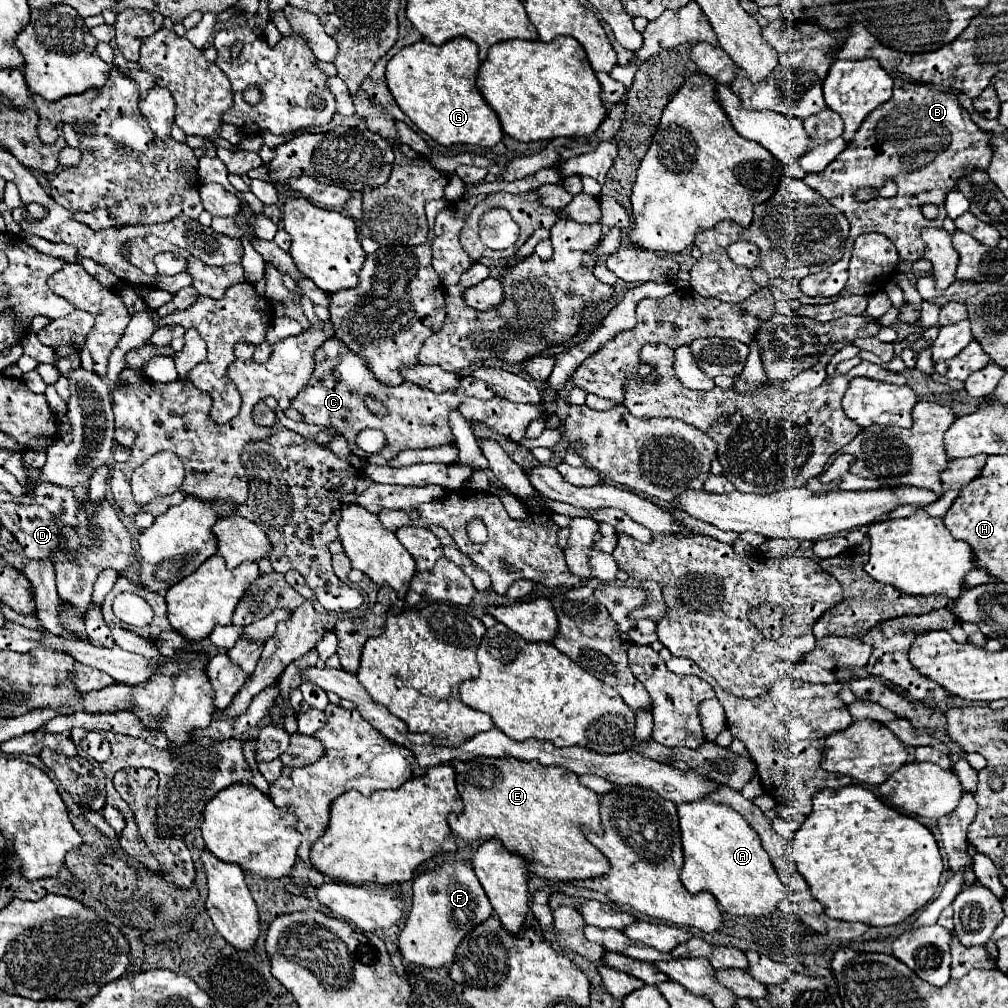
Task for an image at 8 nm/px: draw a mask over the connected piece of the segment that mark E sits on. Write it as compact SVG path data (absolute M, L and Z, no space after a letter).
M475 758L469 762L453 762L457 772L457 788L465 804L461 816L451 814L451 830L465 842L499 840L509 852L519 854L533 876L555 882L575 882L609 872L609 860L583 834L583 826L595 834L603 834L599 794L585 788L577 774L543 766L539 762L523 762L517 758Z

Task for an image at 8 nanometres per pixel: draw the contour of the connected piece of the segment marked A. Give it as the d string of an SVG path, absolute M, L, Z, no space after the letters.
M697 800L677 806L681 816L683 842L683 876L681 882L691 894L711 892L719 906L733 916L769 916L789 896L787 886L777 876L769 854L765 852L757 832L733 808Z

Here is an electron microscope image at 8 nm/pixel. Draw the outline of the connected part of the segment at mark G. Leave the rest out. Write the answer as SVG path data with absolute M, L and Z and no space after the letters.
M453 38L443 46L421 40L397 52L387 64L385 76L387 86L405 116L413 120L417 128L429 134L435 142L443 146L495 146L503 138L501 122L475 86L479 68L479 48L467 38Z

